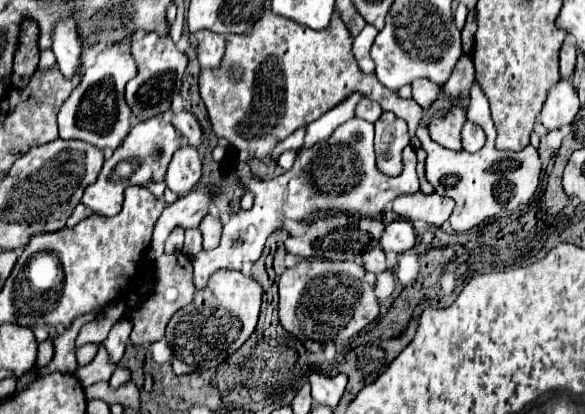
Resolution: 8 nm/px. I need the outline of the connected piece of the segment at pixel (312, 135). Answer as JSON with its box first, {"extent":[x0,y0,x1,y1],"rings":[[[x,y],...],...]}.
{"extent":[302,94,358,148],"rings":[[[358,94],[346,98],[344,104],[338,104],[336,108],[332,108],[330,112],[326,112],[326,116],[320,116],[318,120],[310,122],[310,124],[306,126],[306,136],[304,136],[302,148],[312,148],[314,144],[320,144],[322,140],[330,138],[332,132],[334,132],[340,124],[344,124],[346,120],[354,118],[354,106],[356,106],[354,102],[356,102],[356,98],[358,98]]]}

